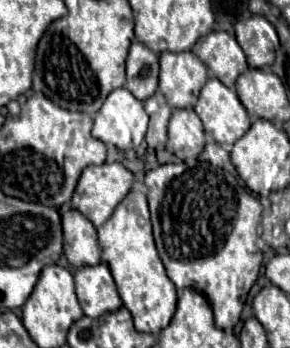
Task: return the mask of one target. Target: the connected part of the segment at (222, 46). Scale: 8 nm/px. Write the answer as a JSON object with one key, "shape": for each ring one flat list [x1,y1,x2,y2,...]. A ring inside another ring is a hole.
{"shape":[[212,31,204,35,192,51,202,59,202,63,206,63,210,73,230,89,234,89,238,75,248,69,236,37,228,35,226,31]]}

